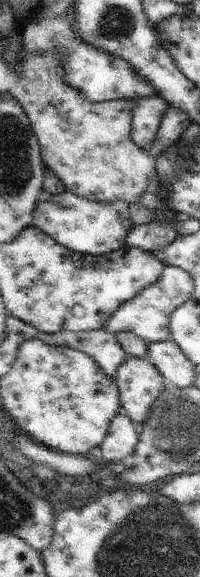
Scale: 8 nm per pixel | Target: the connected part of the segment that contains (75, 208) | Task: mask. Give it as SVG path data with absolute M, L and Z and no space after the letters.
M43 191L38 197L38 207L34 209L31 227L44 231L59 245L71 251L100 256L125 248L126 235L130 233L132 225L130 207L124 201L94 202L70 192L50 195Z

